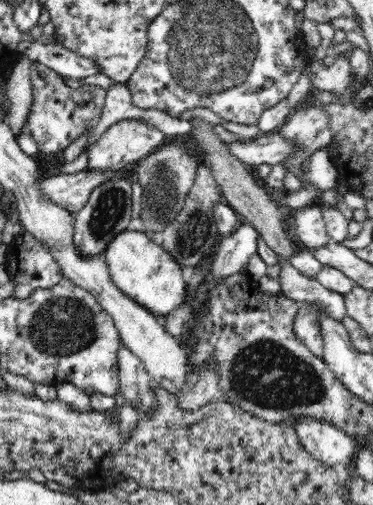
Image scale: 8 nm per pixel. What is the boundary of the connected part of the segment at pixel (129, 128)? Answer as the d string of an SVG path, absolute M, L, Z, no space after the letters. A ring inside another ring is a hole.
M120 120L111 125L98 139L97 145L90 151L88 168L96 170L130 170L135 164L160 146L166 134L144 120Z

